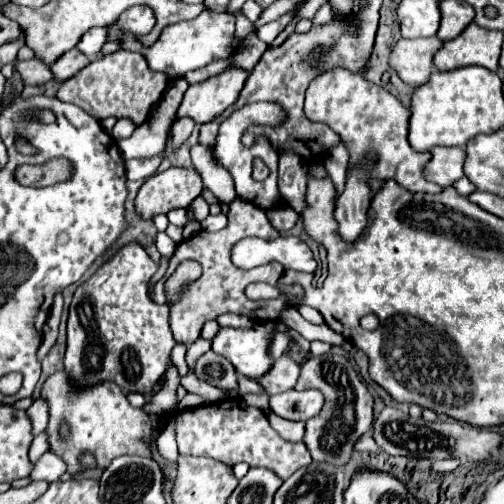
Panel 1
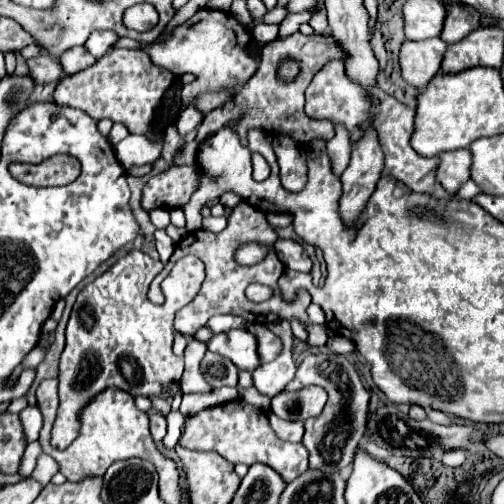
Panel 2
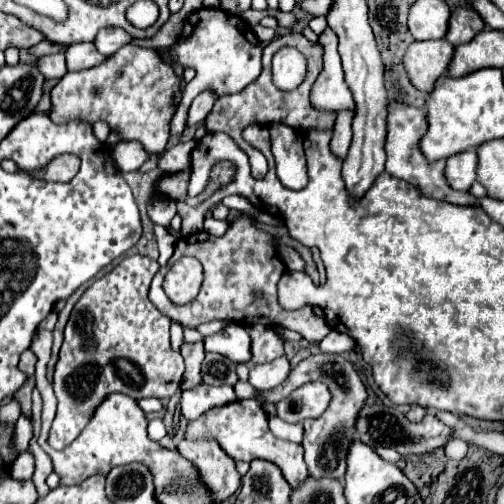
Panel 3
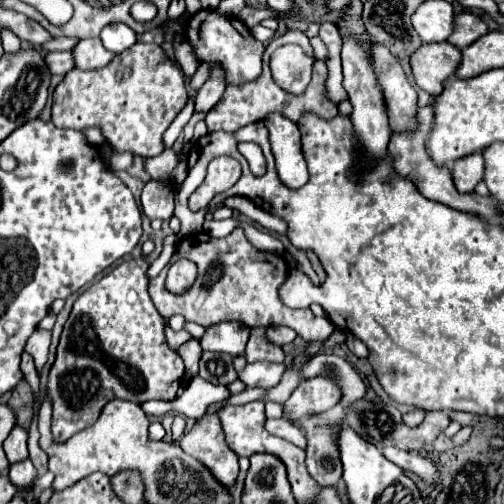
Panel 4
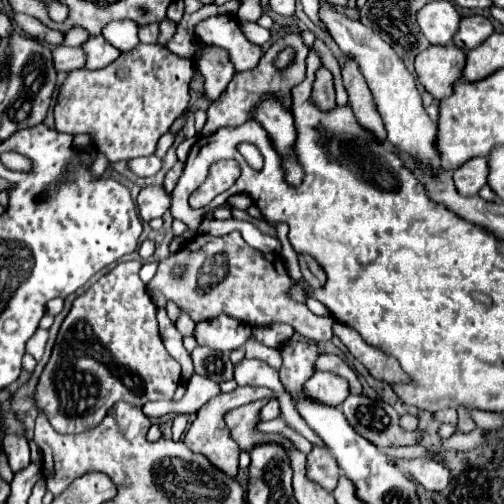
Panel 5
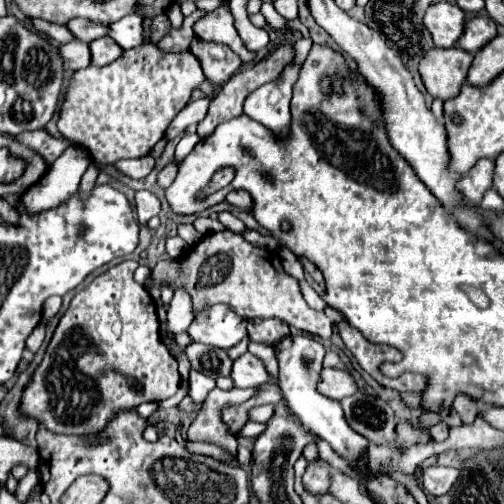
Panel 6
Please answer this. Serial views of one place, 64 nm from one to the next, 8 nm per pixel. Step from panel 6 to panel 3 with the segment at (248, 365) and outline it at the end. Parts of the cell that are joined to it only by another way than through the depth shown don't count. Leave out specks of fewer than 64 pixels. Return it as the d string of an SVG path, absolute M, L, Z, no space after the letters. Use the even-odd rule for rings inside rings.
M284 356L274 362L268 362L268 364L256 364L248 374L248 382L256 390L270 390L270 388L282 384L286 380L288 372L290 372L290 362Z

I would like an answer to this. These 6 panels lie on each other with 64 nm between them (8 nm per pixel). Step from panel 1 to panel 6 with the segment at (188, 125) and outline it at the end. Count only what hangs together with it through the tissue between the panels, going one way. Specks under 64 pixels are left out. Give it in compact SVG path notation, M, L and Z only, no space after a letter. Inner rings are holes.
M192 40L190 42L190 50L200 60L206 78L214 86L220 86L226 80L230 80L230 76L242 66L240 56L236 56L224 44L214 44L214 42L204 42L204 40Z

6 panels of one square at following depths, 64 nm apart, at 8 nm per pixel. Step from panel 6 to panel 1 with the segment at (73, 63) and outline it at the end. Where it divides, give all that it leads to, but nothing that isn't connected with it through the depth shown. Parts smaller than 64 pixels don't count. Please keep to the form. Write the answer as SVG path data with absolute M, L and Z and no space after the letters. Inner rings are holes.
M40 58L18 62L18 70L24 78L24 84L28 84L28 86L38 86L38 84L46 84L46 82L54 80L50 66L46 62L42 62Z

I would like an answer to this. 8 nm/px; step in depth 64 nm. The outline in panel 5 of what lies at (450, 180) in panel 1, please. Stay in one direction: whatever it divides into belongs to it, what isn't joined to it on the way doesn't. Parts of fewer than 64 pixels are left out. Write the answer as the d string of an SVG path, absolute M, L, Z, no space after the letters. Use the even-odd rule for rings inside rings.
M488 158L470 160L464 168L454 172L454 186L462 196L476 196L488 182Z

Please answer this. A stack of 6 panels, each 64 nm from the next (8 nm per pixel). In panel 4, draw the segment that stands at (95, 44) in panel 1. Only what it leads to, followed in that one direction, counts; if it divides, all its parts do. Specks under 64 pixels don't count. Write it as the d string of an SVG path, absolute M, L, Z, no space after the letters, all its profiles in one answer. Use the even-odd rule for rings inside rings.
M108 24L100 34L104 46L116 54L128 50L132 44L138 42L136 32L126 24Z

